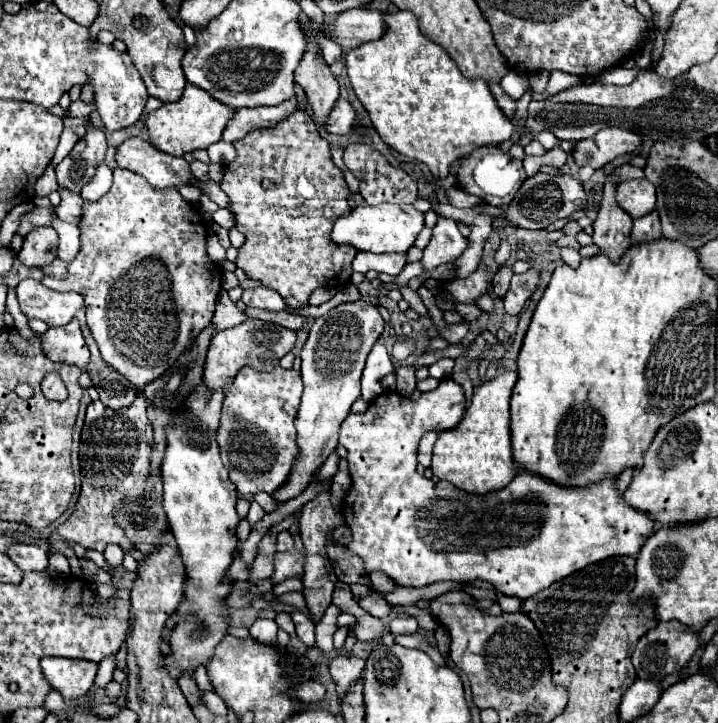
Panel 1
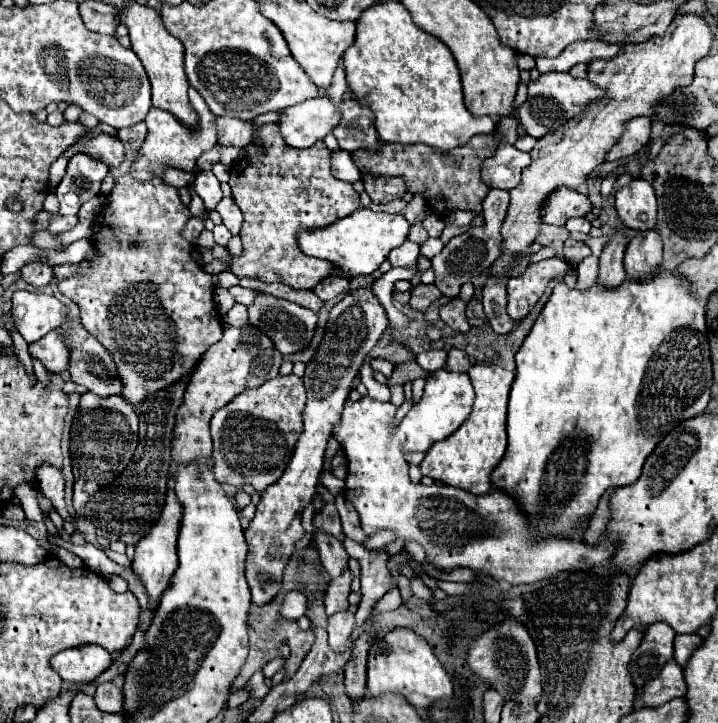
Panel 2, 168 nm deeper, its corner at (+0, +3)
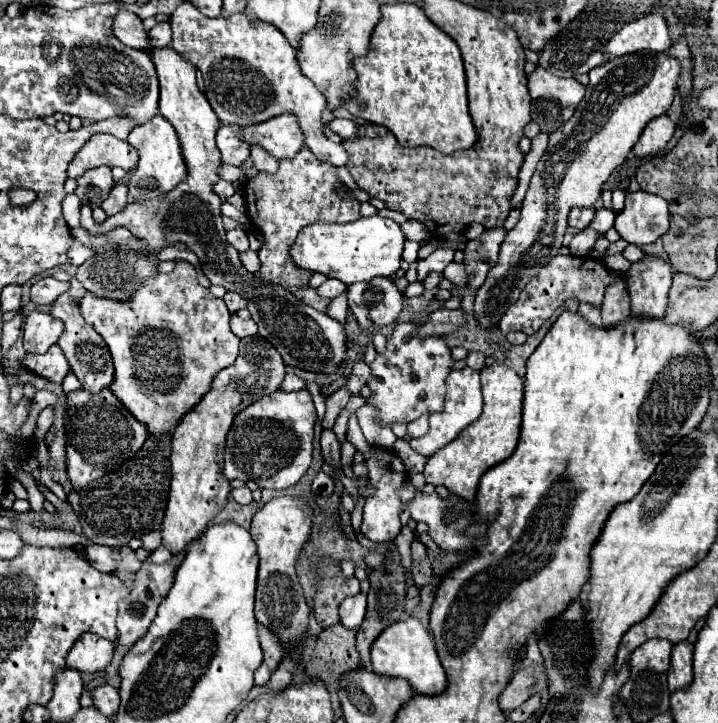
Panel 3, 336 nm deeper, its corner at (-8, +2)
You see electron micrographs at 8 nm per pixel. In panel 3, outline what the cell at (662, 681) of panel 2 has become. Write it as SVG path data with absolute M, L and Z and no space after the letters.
M678 642L672 648L672 664L668 670L668 690L676 692L690 686L692 674L692 644Z

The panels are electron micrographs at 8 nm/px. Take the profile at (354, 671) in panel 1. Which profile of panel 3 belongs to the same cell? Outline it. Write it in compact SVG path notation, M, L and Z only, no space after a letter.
M364 594L346 598L346 600L340 604L340 622L342 622L346 628L358 630L360 624L362 624L362 620L364 620L364 614L366 614L366 596L364 596Z

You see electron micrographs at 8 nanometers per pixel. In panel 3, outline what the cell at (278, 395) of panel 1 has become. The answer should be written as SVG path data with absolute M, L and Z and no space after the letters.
M302 388L296 392L276 390L242 412L236 414L226 438L224 468L222 474L228 480L256 482L260 488L284 490L294 486L312 462L312 438L314 438L316 410L312 394Z

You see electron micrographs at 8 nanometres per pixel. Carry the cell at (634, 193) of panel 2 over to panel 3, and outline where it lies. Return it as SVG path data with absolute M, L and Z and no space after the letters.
M650 192L626 194L626 206L616 216L614 228L630 244L652 244L668 232L668 204Z

